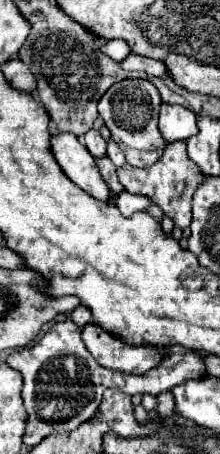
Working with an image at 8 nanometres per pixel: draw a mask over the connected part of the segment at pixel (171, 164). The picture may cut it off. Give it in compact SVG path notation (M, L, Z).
M178 140L178 142L166 144L162 158L148 168L134 168L130 164L120 166L118 168L118 180L128 192L140 192L140 194L152 198L152 202L158 204L164 210L164 214L174 220L176 226L186 228L186 226L190 226L190 220L192 220L192 194L202 184L204 174L188 158L186 142Z

